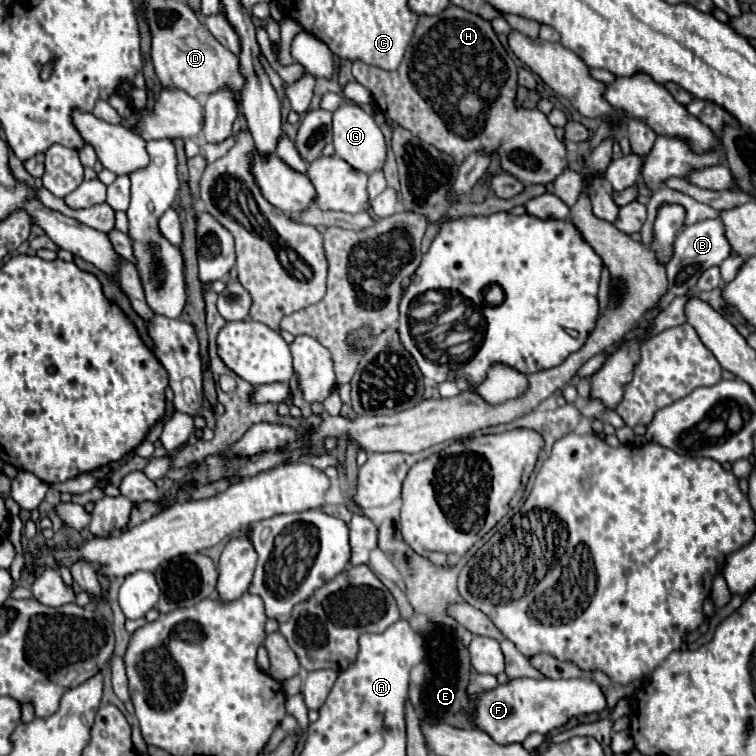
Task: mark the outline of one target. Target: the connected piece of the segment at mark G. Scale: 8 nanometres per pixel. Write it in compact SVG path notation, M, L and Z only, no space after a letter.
M344 102L336 112L334 112L334 122L332 122L332 132L334 132L334 150L336 156L346 160L354 170L364 172L372 176L374 172L384 168L386 162L386 142L384 136L376 124L376 120L366 114L360 106Z

